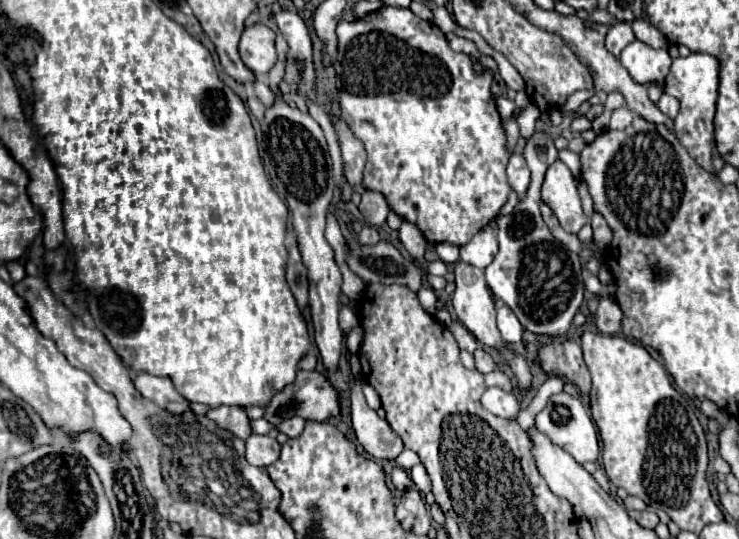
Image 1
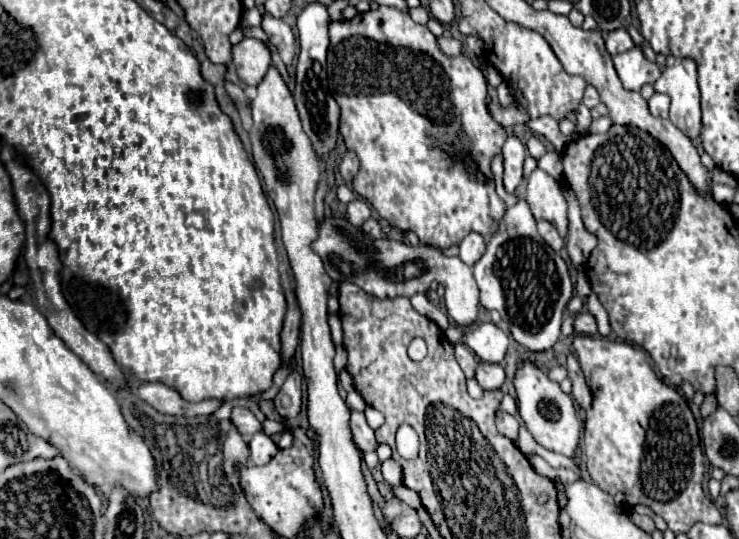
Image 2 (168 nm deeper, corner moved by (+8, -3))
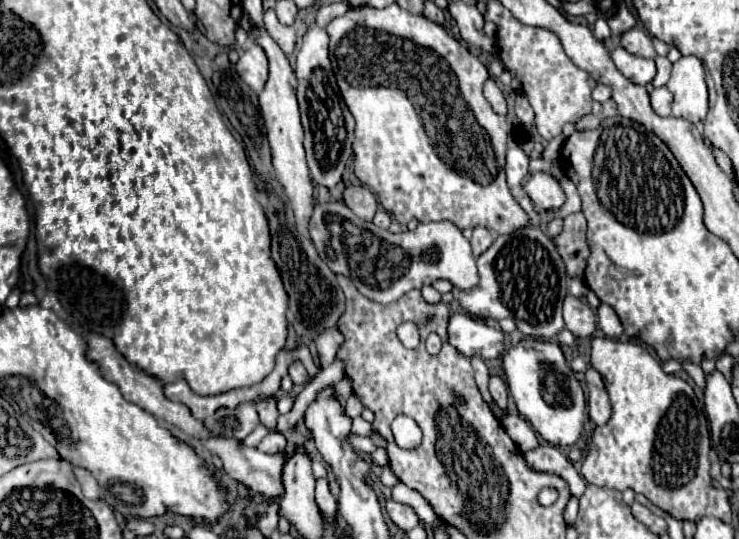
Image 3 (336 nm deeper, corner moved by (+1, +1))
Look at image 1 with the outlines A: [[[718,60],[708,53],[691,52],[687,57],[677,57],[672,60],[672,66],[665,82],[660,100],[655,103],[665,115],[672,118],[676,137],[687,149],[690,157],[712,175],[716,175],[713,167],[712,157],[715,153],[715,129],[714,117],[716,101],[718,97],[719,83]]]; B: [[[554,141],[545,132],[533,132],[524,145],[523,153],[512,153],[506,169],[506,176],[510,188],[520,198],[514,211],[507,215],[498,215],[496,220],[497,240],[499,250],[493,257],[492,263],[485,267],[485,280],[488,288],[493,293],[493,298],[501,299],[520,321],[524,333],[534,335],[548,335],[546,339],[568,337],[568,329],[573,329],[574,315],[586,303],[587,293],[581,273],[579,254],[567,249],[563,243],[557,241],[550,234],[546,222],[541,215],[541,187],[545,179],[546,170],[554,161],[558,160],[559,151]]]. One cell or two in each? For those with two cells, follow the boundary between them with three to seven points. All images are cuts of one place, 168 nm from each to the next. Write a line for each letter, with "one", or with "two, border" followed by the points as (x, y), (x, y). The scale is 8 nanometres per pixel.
A: two, border (665, 92), (671, 94), (679, 103), (678, 111), (673, 120)
B: two, border (523, 153), (524, 160), (530, 171), (530, 179), (524, 196), (520, 200)

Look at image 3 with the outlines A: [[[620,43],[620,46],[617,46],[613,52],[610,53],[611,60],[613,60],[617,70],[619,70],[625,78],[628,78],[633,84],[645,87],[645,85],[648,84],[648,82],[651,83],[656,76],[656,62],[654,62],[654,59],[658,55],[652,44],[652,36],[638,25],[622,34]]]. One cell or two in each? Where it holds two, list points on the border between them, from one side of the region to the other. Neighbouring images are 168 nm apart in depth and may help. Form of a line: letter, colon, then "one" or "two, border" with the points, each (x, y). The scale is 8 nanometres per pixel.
A: two, border (620, 46), (634, 55), (653, 59)

